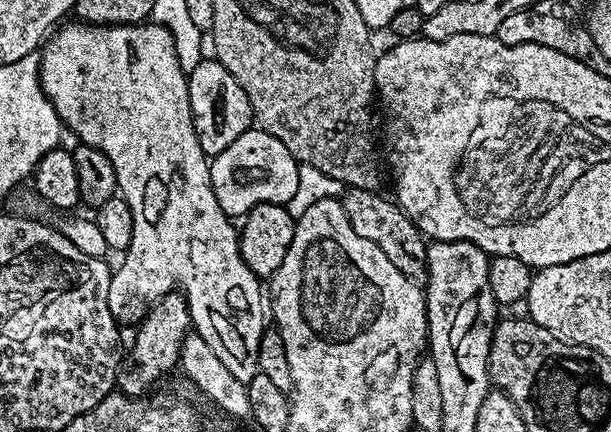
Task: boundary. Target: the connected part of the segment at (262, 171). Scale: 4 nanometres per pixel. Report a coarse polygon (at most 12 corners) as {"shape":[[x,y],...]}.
{"shape":[[264,129],[211,158],[226,216],[285,203],[299,164]]}

